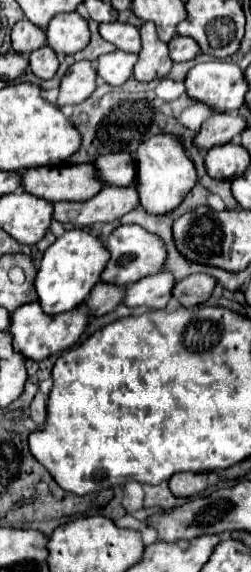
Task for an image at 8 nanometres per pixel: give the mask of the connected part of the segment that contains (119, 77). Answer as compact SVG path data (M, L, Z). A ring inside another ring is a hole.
M114 50L98 58L96 70L98 70L98 76L106 80L110 86L122 86L132 76L136 60L138 60L136 54Z

